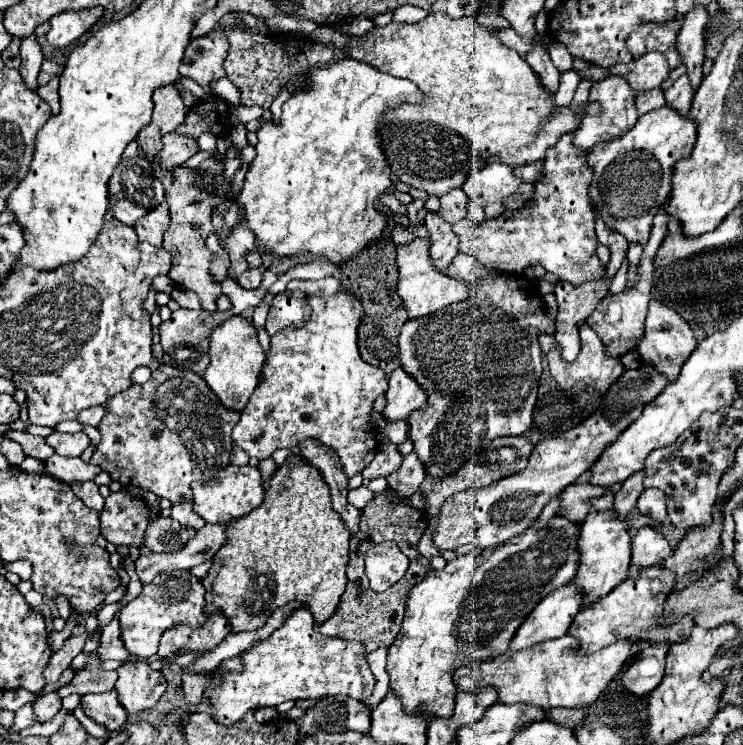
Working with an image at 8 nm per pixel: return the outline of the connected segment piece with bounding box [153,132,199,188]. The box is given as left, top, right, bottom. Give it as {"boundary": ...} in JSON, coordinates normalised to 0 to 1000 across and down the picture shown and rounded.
{"boundary":[[[230,177],[230,180],[222,180],[217,185],[219,191],[219,201],[209,209],[206,220],[214,223],[217,228],[217,247],[222,252],[230,250],[230,236],[227,231],[241,223],[241,220],[249,220],[260,207],[268,204],[268,196],[265,196],[265,188],[262,185],[252,185],[252,183],[244,183],[238,177]]]}

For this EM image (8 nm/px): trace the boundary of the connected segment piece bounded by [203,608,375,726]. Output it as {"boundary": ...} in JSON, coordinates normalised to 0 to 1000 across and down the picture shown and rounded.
{"boundary":[[[413,816],[394,819],[378,843],[373,843],[362,856],[341,862],[330,875],[324,875],[327,897],[324,902],[297,902],[297,921],[279,918],[273,934],[287,950],[287,966],[303,974],[324,966],[332,953],[346,953],[357,948],[373,948],[384,940],[402,937],[432,937],[432,934],[472,934],[478,940],[491,940],[499,934],[505,921],[505,907],[494,897],[491,870],[480,859],[451,859],[429,854],[429,843]]]}

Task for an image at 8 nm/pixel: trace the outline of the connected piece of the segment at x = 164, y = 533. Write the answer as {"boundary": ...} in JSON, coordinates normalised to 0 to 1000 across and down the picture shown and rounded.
{"boundary":[[[211,693],[201,703],[195,733],[203,741],[236,741],[236,736],[244,736],[257,719],[262,719],[260,709],[249,709],[238,698]]]}

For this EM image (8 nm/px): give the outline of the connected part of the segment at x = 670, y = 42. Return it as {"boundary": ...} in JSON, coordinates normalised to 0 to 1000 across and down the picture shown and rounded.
{"boundary":[[[906,27],[892,35],[884,32],[863,32],[844,54],[844,64],[852,72],[852,78],[868,75],[868,70],[890,70],[898,78],[898,86],[903,94],[908,94],[917,86],[917,75],[908,67],[911,43],[917,40],[917,30]]]}

